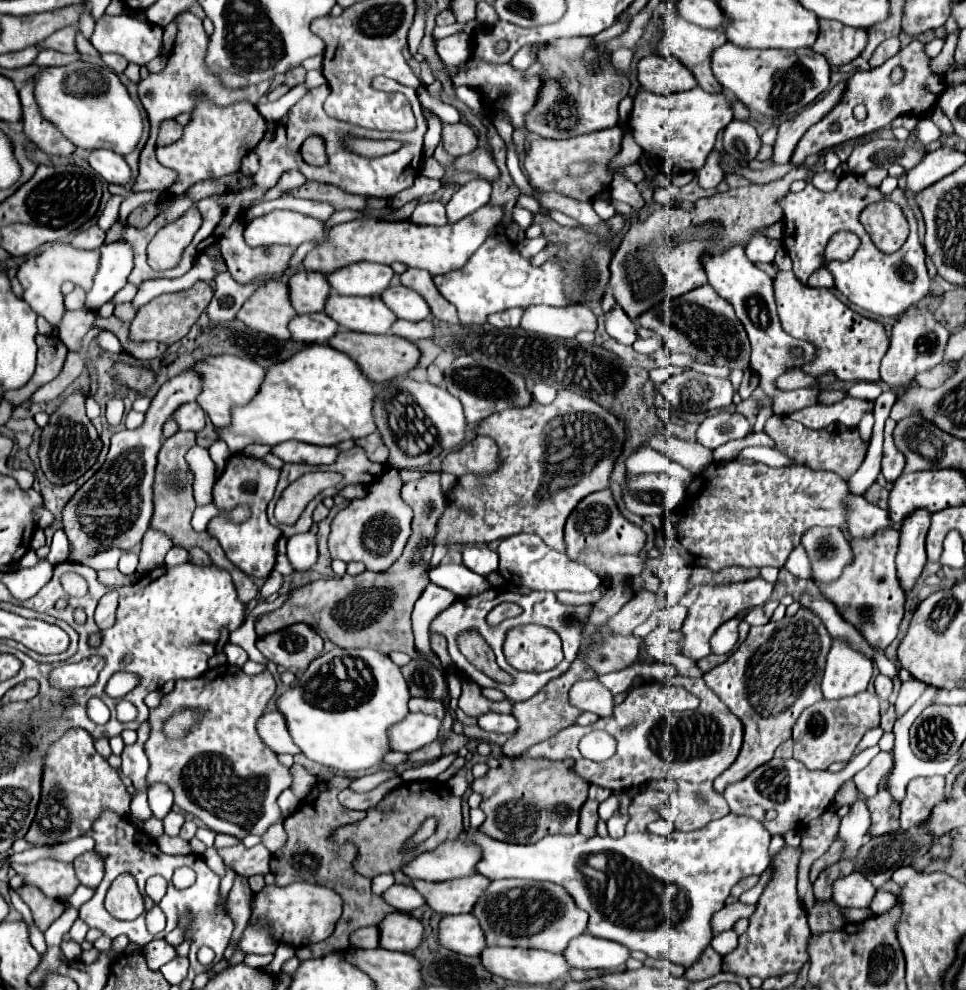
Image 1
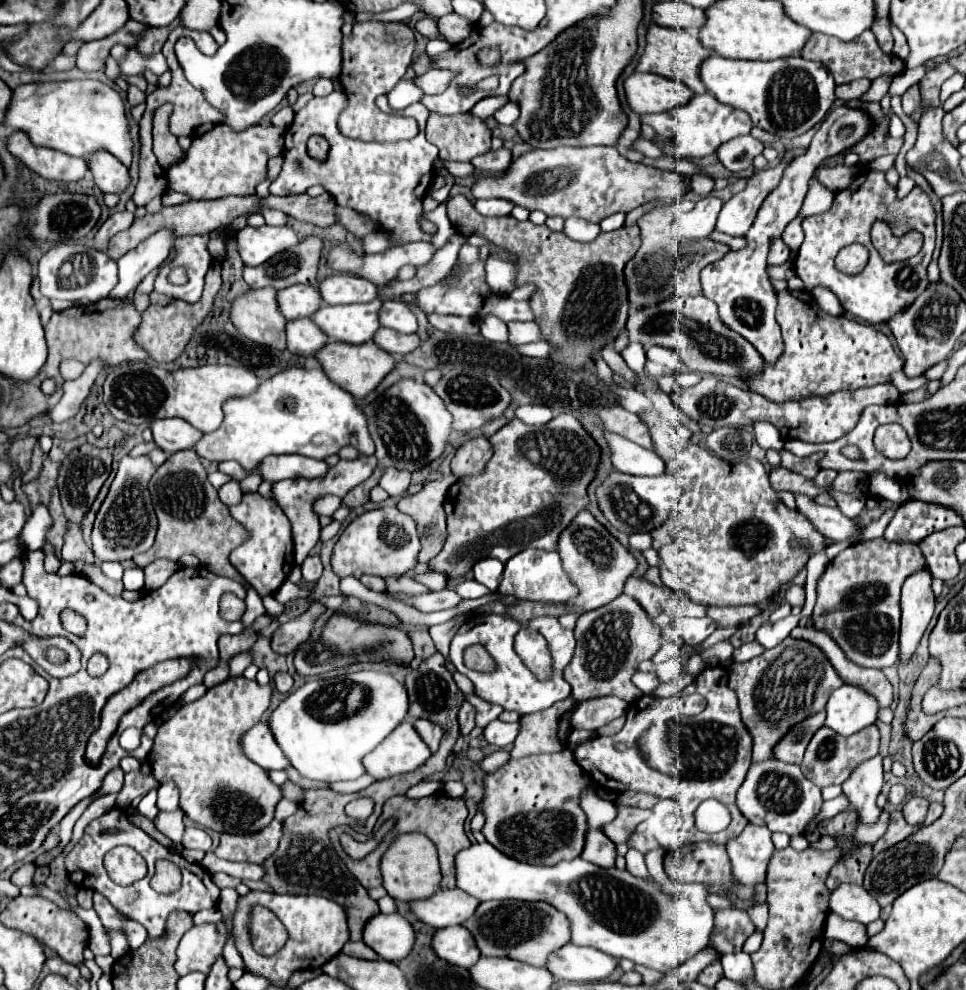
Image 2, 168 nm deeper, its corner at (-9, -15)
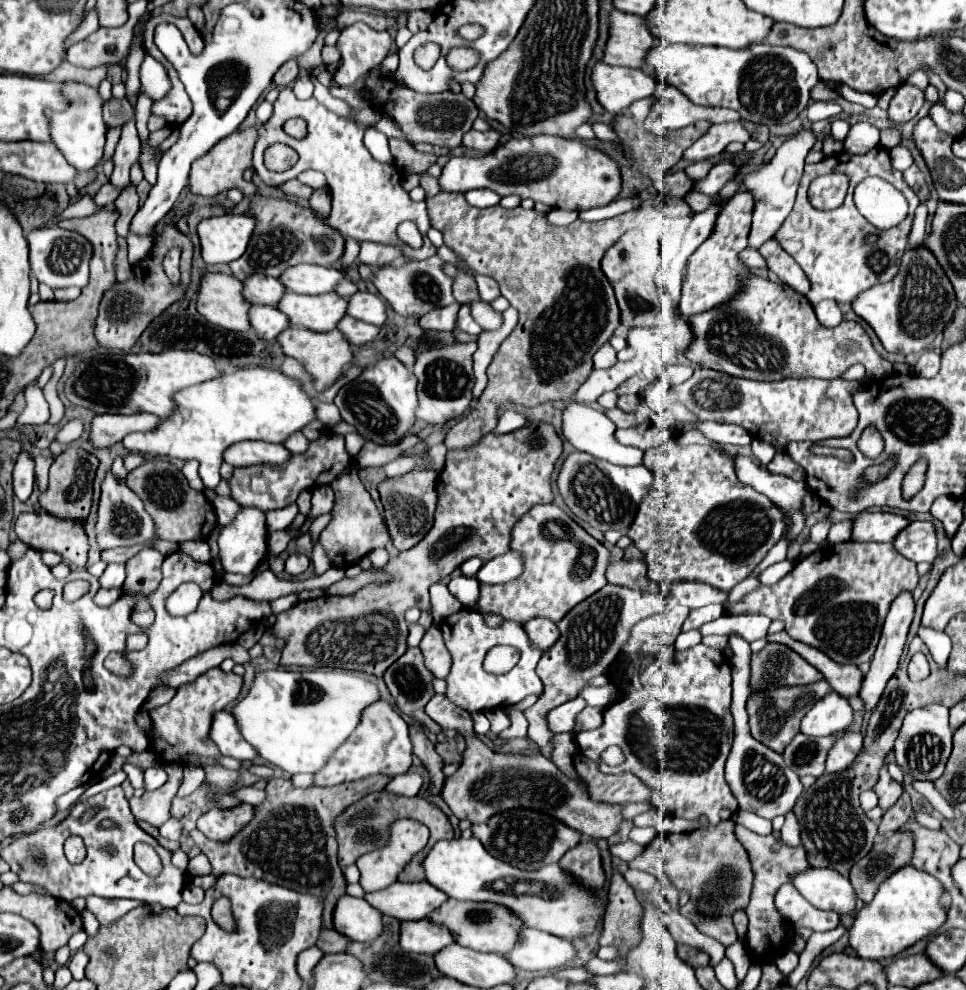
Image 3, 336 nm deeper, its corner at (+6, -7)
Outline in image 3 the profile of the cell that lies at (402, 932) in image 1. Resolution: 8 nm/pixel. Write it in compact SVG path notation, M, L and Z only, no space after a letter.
M342 895L334 909L334 929L350 941L372 941L382 931L380 911L362 897Z

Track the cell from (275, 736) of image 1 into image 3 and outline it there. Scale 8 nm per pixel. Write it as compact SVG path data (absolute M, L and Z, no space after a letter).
M218 711L214 715L212 727L210 727L210 739L216 743L222 755L228 755L240 761L252 761L256 757L256 751L252 751L252 745L244 741L244 737L240 735L230 711Z

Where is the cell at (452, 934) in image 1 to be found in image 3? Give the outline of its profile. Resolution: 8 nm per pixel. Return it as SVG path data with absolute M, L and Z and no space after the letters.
M428 919L404 921L400 925L400 947L404 947L408 953L434 955L450 943L454 943L450 931L446 927L430 923Z

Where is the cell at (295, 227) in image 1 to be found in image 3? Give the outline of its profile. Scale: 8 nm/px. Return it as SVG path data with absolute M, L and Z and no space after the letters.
M220 215L202 219L196 227L204 263L230 263L238 259L252 235L254 219L248 215Z

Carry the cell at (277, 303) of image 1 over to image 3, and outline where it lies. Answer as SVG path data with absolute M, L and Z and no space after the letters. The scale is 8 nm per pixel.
M204 273L198 285L196 309L210 323L228 331L248 331L248 303L240 295L242 281L224 273Z

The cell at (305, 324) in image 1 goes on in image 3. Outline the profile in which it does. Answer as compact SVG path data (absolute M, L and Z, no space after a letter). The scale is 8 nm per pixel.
M252 305L248 311L248 319L256 335L270 343L276 343L280 331L284 331L290 325L288 317L272 305Z

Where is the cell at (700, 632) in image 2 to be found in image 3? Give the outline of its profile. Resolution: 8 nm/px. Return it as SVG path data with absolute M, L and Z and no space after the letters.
M706 605L706 607L700 607L696 611L692 611L684 623L684 631L690 631L690 629L698 629L700 625L704 623L710 623L718 617L724 615L724 609L722 605Z

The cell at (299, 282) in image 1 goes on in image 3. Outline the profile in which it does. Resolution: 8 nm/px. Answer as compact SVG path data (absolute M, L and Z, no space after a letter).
M262 273L248 275L242 283L242 297L250 305L278 305L280 297L284 295L284 285L276 277L266 277Z

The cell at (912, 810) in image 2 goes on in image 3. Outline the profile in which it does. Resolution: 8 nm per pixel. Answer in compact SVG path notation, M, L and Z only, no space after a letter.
M882 767L880 769L880 777L878 777L878 781L876 781L876 785L874 785L874 793L878 795L878 799L880 799L880 807L886 811L886 809L890 809L896 801L898 801L898 797L902 795L902 785L898 785L890 775L888 775L888 771L886 771L886 767Z

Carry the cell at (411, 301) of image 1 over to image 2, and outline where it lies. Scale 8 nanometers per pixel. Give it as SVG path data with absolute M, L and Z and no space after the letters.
M385 301L383 311L379 311L379 321L383 327L395 329L399 333L417 333L417 317L411 307L403 301Z

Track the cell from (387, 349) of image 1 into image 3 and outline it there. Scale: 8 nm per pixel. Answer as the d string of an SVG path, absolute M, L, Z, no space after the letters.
M286 327L280 333L278 343L280 343L284 355L294 357L296 361L300 361L314 375L314 387L316 387L316 391L324 391L326 387L330 387L342 375L344 367L348 363L352 363L352 359L354 359L350 343L344 339L344 335L340 335L338 329L326 331L326 333L316 333L316 331L310 331L310 329Z

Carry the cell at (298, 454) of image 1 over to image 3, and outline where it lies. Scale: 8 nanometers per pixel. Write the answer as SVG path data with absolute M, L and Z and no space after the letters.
M240 441L230 445L222 459L232 467L246 467L256 463L286 463L290 451L284 445L274 445L266 441Z

